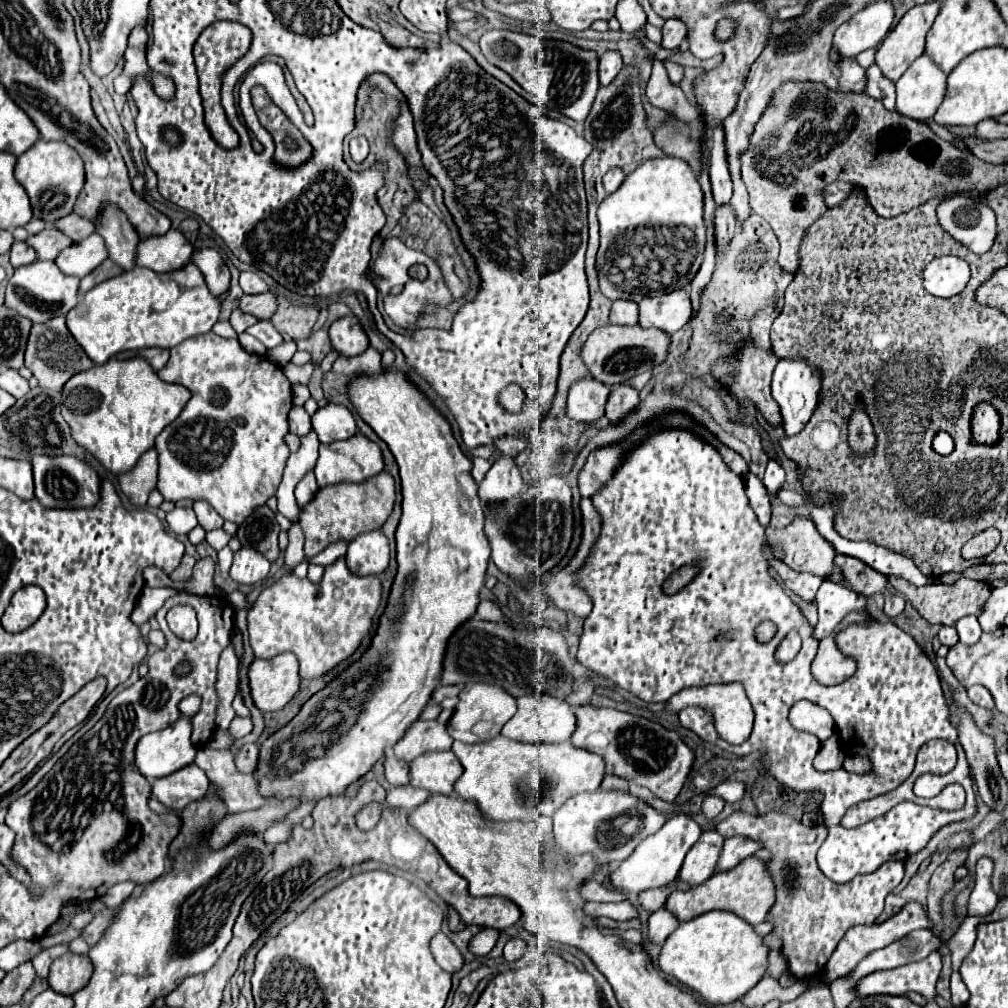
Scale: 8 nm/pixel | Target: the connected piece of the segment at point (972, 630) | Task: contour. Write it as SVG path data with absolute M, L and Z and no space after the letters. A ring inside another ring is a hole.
M968 615L968 617L962 617L958 623L956 623L956 631L960 635L960 641L964 645L974 645L980 635L982 635L982 629L980 629L980 623L974 615Z

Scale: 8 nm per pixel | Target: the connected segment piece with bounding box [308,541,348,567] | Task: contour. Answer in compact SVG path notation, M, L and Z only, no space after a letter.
M346 541L332 543L332 545L328 545L328 547L326 547L322 553L318 553L318 555L310 557L310 559L308 559L308 563L322 565L322 567L326 567L326 565L332 565L332 563L334 563L334 561L338 561L340 557L344 557L344 553L346 553L346 547L348 547L348 543L346 543Z

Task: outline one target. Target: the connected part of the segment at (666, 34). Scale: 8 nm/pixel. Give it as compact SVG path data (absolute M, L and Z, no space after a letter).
M668 19L664 23L664 27L662 27L662 41L660 41L660 45L664 49L678 49L684 37L686 37L684 23L676 21L676 19Z

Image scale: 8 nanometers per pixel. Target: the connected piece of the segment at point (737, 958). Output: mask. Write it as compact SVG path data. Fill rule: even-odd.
M708 911L696 919L680 923L680 927L666 939L658 965L664 973L674 975L678 981L698 991L710 1005L728 1005L742 999L764 977L768 967L768 945L764 943L764 937L738 915L730 911Z

